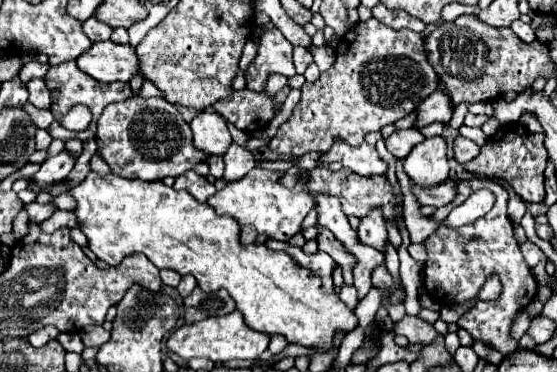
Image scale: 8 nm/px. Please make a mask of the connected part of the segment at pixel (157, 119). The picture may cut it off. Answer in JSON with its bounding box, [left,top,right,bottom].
[97,97,207,181]

